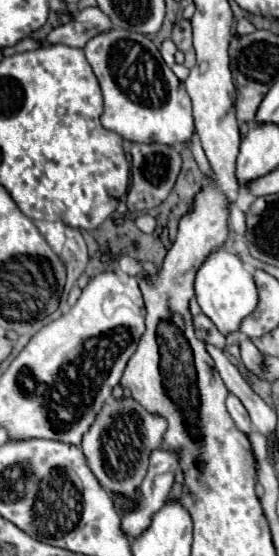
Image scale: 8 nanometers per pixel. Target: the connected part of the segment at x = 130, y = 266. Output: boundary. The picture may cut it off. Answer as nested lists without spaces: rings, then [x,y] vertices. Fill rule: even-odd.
[[[121,256],[119,260],[119,268],[123,272],[127,272],[129,276],[137,276],[137,278],[147,278],[145,270],[141,268],[141,264],[135,260],[135,258],[129,258],[129,256]]]

